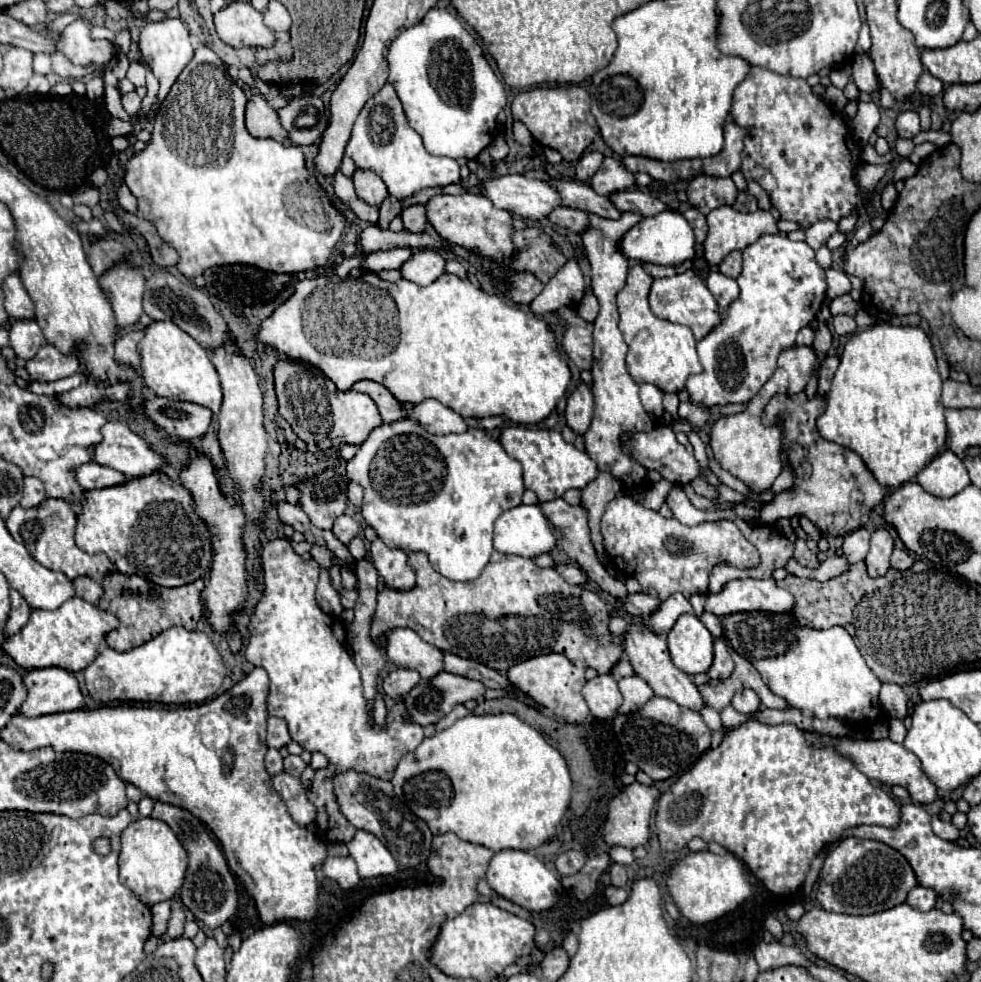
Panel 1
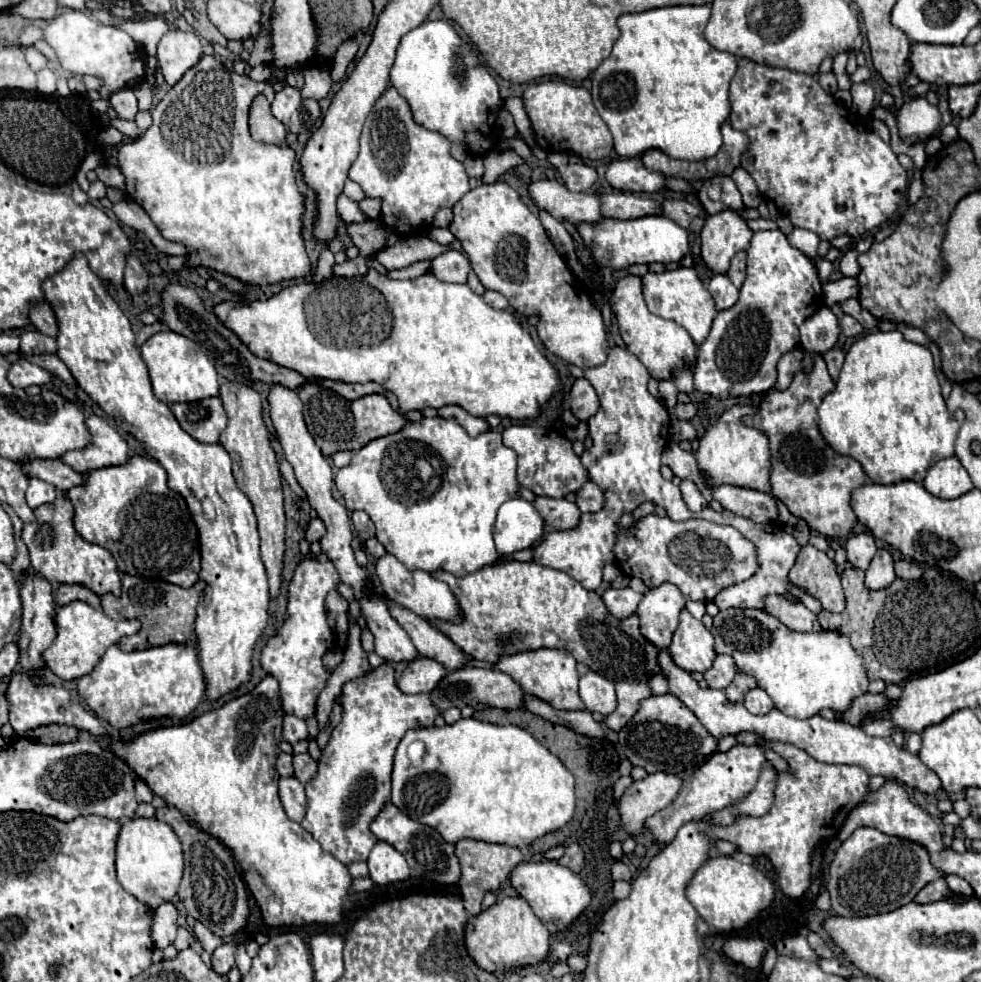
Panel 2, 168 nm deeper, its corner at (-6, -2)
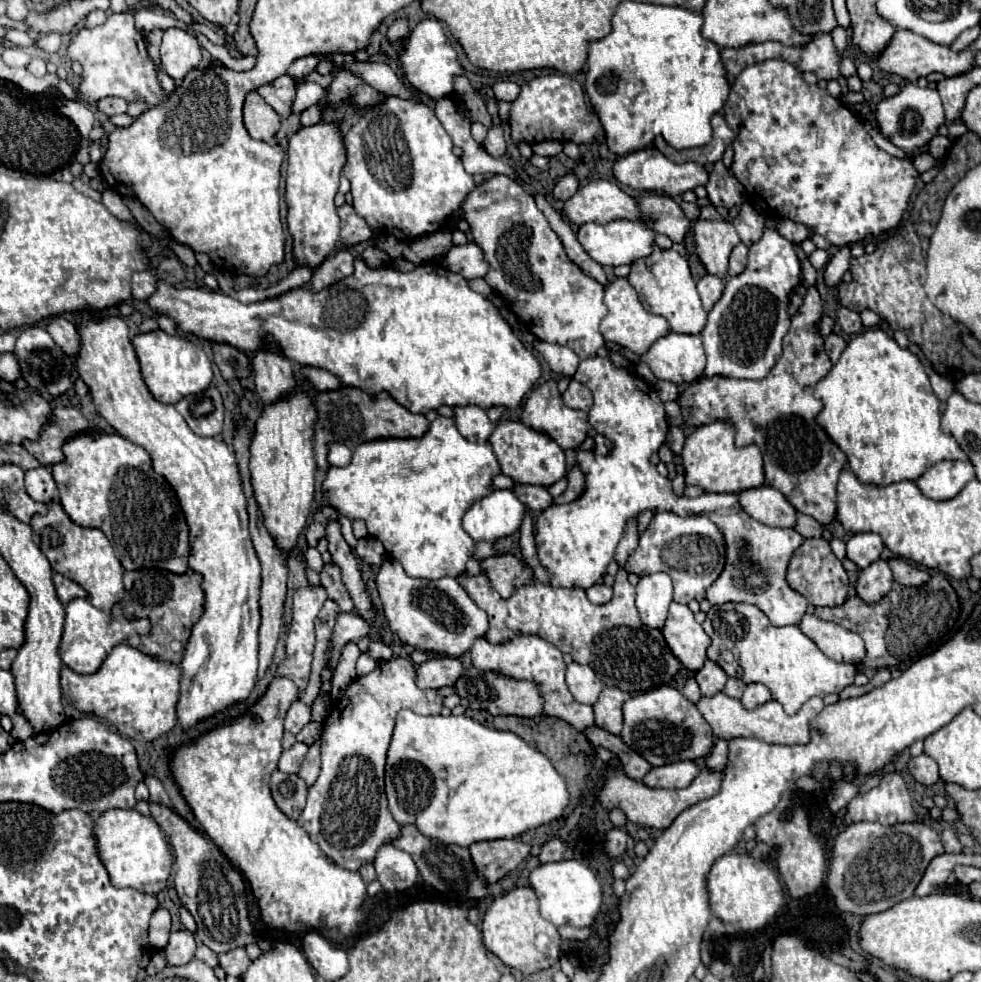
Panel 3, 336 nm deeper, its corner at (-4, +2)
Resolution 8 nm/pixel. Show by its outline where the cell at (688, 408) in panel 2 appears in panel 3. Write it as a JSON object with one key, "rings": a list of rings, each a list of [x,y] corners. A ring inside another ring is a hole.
{"rings":[[[815,286],[807,290],[803,304],[795,316],[791,316],[791,328],[783,340],[783,354],[771,372],[761,380],[737,380],[727,376],[701,376],[695,382],[687,384],[679,394],[677,402],[681,406],[683,420],[691,426],[703,426],[717,420],[727,420],[735,428],[735,446],[743,448],[749,444],[759,446],[763,454],[763,470],[765,470],[765,484],[777,488],[801,514],[813,516],[819,524],[829,524],[835,518],[835,488],[839,472],[845,468],[847,458],[845,454],[833,444],[827,432],[817,424],[817,414],[821,412],[823,404],[813,396],[815,384],[827,376],[829,368],[833,366],[827,352],[823,350],[823,336],[819,334],[819,320],[823,316],[821,298]]]}

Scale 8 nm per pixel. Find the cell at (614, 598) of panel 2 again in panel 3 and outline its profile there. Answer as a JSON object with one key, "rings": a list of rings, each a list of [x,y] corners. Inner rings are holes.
{"rings":[[[595,584],[595,586],[587,588],[585,594],[593,604],[607,604],[611,600],[611,596],[613,596],[613,590],[609,586],[605,586],[605,584]]]}

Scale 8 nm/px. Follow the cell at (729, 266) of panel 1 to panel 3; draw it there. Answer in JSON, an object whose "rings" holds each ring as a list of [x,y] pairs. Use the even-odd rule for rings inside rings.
{"rings":[[[737,244],[731,252],[731,258],[729,258],[729,276],[737,276],[745,270],[745,264],[747,264],[747,252],[749,248],[745,244]]]}

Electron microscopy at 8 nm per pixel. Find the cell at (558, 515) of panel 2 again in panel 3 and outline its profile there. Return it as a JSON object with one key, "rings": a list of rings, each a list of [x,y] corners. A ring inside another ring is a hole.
{"rings":[[[515,484],[513,486],[513,494],[533,512],[541,512],[547,506],[553,504],[551,494],[547,492],[547,488],[541,486],[533,486],[533,484]]]}

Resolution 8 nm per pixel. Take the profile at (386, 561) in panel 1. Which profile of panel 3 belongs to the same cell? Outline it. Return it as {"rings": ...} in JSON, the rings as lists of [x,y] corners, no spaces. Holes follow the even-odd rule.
{"rings":[[[385,560],[377,572],[375,582],[381,594],[385,622],[403,644],[415,646],[425,652],[459,658],[471,648],[471,644],[479,636],[485,636],[489,628],[487,614],[469,598],[469,594],[457,578],[411,578],[405,574],[403,566],[397,560]]]}

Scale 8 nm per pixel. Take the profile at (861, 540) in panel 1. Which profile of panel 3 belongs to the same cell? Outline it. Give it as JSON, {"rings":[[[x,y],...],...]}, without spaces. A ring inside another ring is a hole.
{"rings":[[[855,534],[847,542],[847,558],[855,562],[859,568],[867,568],[875,560],[881,558],[883,552],[883,542],[877,534]]]}

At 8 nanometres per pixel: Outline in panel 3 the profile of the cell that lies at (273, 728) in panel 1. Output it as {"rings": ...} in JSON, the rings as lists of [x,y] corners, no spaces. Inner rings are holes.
{"rings":[[[301,700],[293,702],[285,718],[285,730],[291,734],[297,734],[309,722],[311,722],[311,710]]]}

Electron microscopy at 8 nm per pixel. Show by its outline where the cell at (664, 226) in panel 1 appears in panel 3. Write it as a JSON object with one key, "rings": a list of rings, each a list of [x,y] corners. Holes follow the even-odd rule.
{"rings":[[[613,220],[603,226],[587,222],[587,224],[579,226],[577,240],[585,248],[585,252],[601,266],[621,266],[621,264],[631,264],[633,260],[645,258],[651,254],[653,230],[649,230],[641,222],[631,222],[631,220]]]}

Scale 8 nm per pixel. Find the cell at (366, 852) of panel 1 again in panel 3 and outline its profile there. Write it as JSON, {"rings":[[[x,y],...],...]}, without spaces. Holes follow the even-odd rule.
{"rings":[[[385,844],[379,848],[375,870],[377,880],[381,882],[385,892],[403,892],[417,884],[417,866],[413,858],[393,844]]]}

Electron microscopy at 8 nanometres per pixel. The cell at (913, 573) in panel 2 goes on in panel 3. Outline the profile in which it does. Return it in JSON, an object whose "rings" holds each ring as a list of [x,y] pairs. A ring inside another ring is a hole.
{"rings":[[[893,558],[889,560],[889,568],[893,572],[893,580],[903,584],[903,586],[921,586],[925,582],[929,582],[929,572],[911,564],[909,560],[901,560],[901,558]]]}

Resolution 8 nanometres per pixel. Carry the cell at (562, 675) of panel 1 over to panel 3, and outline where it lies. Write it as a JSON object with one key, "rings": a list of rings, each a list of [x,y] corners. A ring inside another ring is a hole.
{"rings":[[[517,636],[507,644],[495,646],[489,644],[485,638],[477,638],[471,646],[471,658],[473,666],[481,672],[497,672],[501,676],[517,678],[517,680],[533,680],[545,688],[545,714],[547,716],[557,716],[565,722],[569,722],[575,730],[585,732],[587,728],[593,726],[593,708],[579,704],[567,684],[565,684],[565,662],[563,654],[557,646],[549,644],[547,640],[541,640],[539,636]]]}

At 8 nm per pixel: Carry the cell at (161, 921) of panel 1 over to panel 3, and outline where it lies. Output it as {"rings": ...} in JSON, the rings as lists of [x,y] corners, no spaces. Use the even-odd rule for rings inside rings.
{"rings":[[[159,908],[149,922],[149,944],[155,950],[161,950],[169,940],[169,930],[171,930],[171,916],[167,910]]]}

